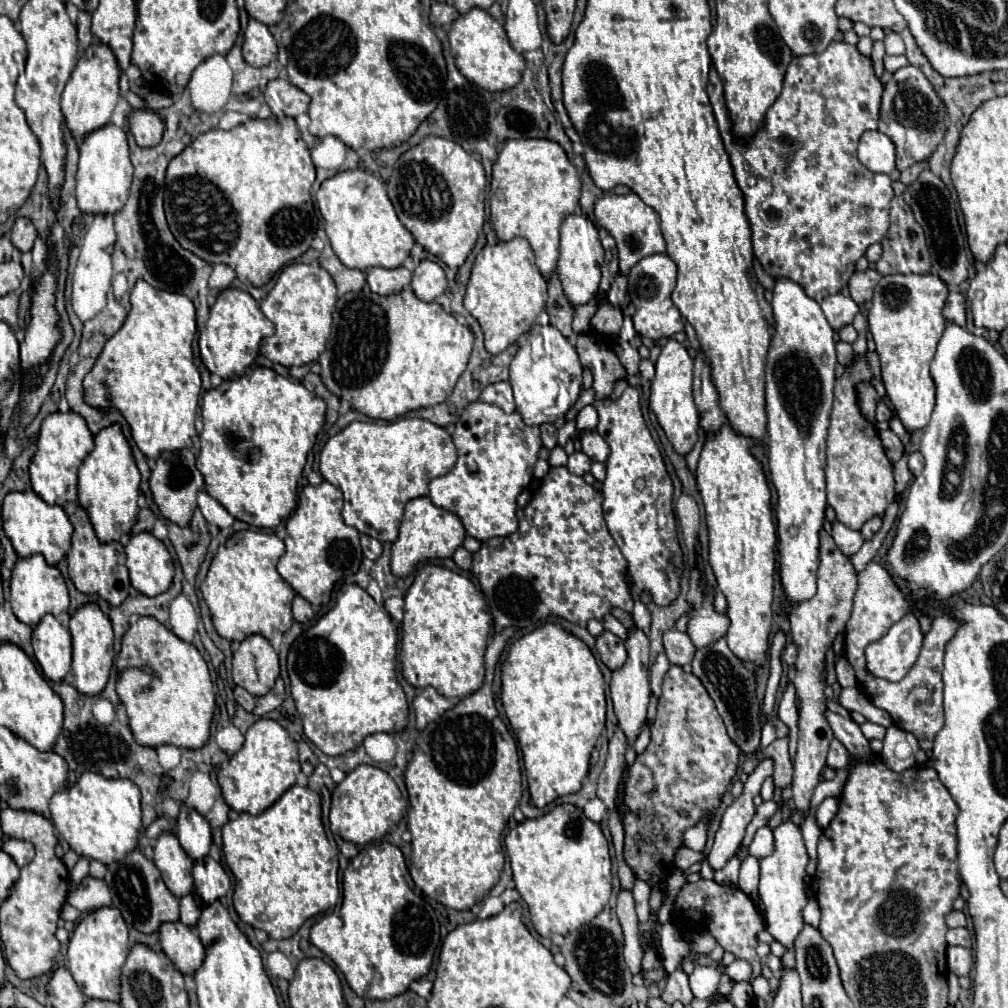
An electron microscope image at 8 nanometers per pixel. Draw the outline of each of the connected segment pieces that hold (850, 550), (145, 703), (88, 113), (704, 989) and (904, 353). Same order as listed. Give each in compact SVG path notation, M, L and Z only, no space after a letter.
M835 522L835 524L833 524L831 536L833 536L835 544L841 548L841 552L847 554L847 556L853 556L853 554L861 548L861 544L865 542L863 536L861 536L861 532L851 530L851 528L847 528L847 526L841 524L841 522Z
M141 616L123 636L117 672L117 694L127 708L129 726L139 744L201 748L209 740L215 694L207 662L193 644L177 638L153 616Z
M107 44L89 46L85 54L77 60L77 66L69 76L61 98L67 126L77 142L81 142L85 134L111 122L111 112L119 100L119 74L121 74L119 62Z
M695 966L693 974L689 976L689 986L695 998L711 998L717 992L721 972L707 966Z
M931 272L891 274L879 280L873 294L873 306L867 314L869 330L881 360L881 378L887 388L887 396L909 432L925 428L935 408L935 382L931 380L929 364L945 330L943 306L947 296L947 286Z

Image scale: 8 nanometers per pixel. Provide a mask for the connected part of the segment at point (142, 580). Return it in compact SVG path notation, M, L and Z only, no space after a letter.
M151 532L133 534L125 546L131 584L137 592L157 596L171 586L173 558Z

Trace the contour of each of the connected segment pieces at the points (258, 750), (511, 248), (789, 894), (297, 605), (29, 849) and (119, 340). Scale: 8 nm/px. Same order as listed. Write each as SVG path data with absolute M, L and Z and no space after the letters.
M261 718L247 730L243 748L227 762L223 770L217 770L217 782L221 786L225 802L235 812L261 814L295 784L299 772L301 768L297 760L297 742L289 738L287 730L281 724Z
M525 238L497 242L493 246L485 246L477 254L467 284L465 308L479 320L487 352L499 354L517 342L531 328L537 314L545 308L545 300L547 282L543 280L535 264L533 250Z
M790 819L782 821L773 831L774 851L771 856L761 859L761 880L759 880L759 896L763 900L765 928L777 942L784 945L787 950L781 962L784 968L794 968L796 965L794 942L795 936L803 930L803 908L808 902L805 894L803 876L806 875L809 854L803 846L801 829L795 826Z
M295 596L295 600L293 600L293 618L295 618L295 622L301 622L301 624L305 624L313 618L311 604L307 600L303 600L301 596Z
M15 838L7 840L7 842L3 844L3 850L5 850L7 854L11 854L11 858L17 862L17 866L29 864L29 862L33 860L33 856L35 856L35 848L33 848L31 842L15 840Z
M139 280L131 292L131 310L123 326L107 340L93 370L85 376L85 402L97 408L117 408L131 426L133 440L147 458L157 458L165 450L181 450L191 446L195 432L201 378L193 362L193 338L197 332L193 302L177 292L163 292Z

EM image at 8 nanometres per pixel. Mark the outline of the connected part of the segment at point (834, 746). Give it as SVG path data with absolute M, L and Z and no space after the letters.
M831 740L829 756L827 756L827 766L835 768L835 770L849 766L849 752L847 752L847 748L839 740Z

